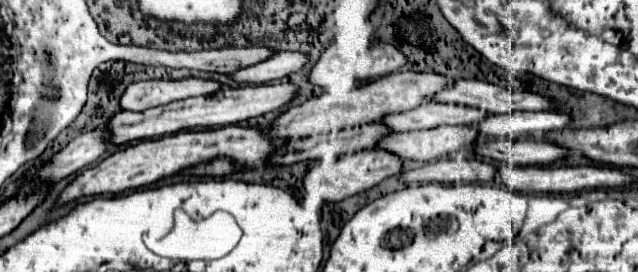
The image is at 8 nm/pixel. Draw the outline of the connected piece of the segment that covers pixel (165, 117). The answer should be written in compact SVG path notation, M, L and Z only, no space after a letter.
M275 83L275 85L245 85L237 89L223 87L217 93L203 95L203 97L187 97L181 101L173 101L167 105L159 105L155 109L147 109L141 113L131 111L119 111L115 113L107 127L109 127L109 143L121 147L131 141L145 141L145 139L157 139L165 135L175 135L179 131L195 129L195 127L225 127L225 125L237 125L239 121L259 117L269 111L279 111L283 105L287 105L297 93L297 87L291 83Z

